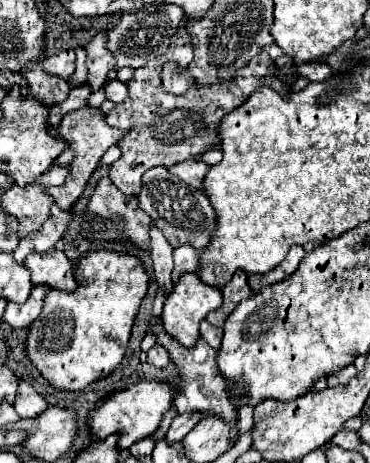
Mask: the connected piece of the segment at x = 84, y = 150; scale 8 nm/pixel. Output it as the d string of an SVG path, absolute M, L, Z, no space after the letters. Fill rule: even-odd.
M86 105L82 109L76 109L76 111L66 113L64 119L62 119L62 123L60 123L60 127L58 127L58 133L60 133L60 137L64 137L70 143L70 149L76 153L76 159L70 163L70 173L68 173L64 185L50 187L48 193L54 197L54 201L58 203L60 209L72 209L74 203L78 201L78 197L84 193L84 187L86 187L90 175L94 173L96 165L100 163L102 155L112 145L116 145L126 135L126 131L116 129L116 127L110 127L106 123L106 115L98 107L88 107Z

